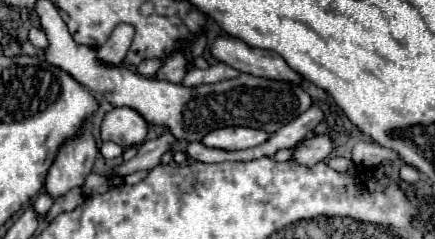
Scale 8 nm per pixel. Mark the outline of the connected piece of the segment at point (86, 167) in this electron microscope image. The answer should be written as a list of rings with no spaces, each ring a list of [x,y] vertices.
[[[84,125],[82,133],[76,139],[62,145],[62,149],[58,151],[58,157],[52,163],[46,177],[46,193],[52,199],[60,199],[70,189],[82,187],[84,179],[92,171],[96,153],[98,149],[92,139],[92,133],[88,131],[88,125]]]

